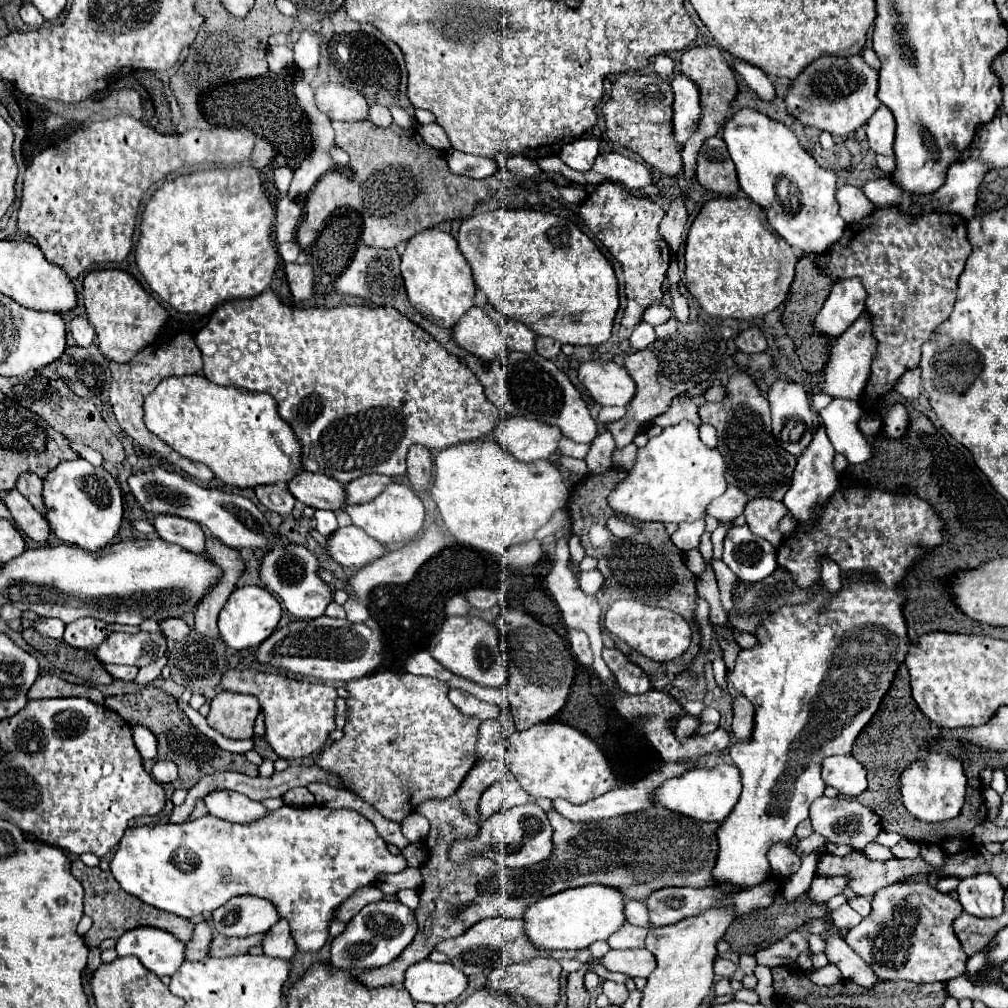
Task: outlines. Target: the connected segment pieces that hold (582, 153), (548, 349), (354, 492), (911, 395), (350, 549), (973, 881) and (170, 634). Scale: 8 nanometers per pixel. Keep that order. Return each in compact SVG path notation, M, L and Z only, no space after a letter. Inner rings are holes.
M576 139L562 147L560 159L574 171L590 171L598 155L598 139Z
M538 337L536 339L536 353L546 359L554 359L560 353L560 343L550 337Z
M364 475L356 481L350 481L344 485L346 489L346 505L358 505L374 499L378 493L384 491L384 487L392 481L392 477L386 475Z
M910 369L910 371L906 371L906 373L898 379L898 383L896 383L894 389L896 389L904 399L908 399L908 401L918 399L918 395L920 395L920 391L922 391L920 369Z
M350 525L338 529L328 537L328 555L346 567L364 567L380 559L386 553L386 545L372 539L360 527Z
M974 875L956 887L962 909L974 917L998 917L1002 913L1002 885L990 875Z
M182 617L162 619L158 625L160 625L162 633L166 635L166 639L170 639L170 641L180 641L182 637L186 637L190 633L190 627L184 623Z

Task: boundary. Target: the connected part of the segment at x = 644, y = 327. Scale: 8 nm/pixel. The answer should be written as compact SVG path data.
M642 321L642 323L632 331L632 335L630 335L630 345L632 345L632 349L642 351L642 349L646 349L650 343L654 343L654 339L656 339L654 327L648 325L646 321Z

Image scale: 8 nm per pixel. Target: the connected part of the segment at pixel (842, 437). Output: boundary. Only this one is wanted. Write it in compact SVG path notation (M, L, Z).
M832 399L828 407L818 411L836 453L842 453L848 463L864 463L872 457L872 443L858 429L862 413L862 407L848 399Z

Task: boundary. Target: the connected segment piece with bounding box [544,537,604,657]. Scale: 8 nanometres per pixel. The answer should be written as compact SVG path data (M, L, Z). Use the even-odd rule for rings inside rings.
M566 537L560 539L556 543L556 557L554 557L554 565L550 569L550 573L546 575L544 579L544 587L546 591L550 593L550 597L556 601L560 613L562 613L562 619L566 623L568 629L580 629L584 631L588 637L590 637L590 643L592 643L592 651L594 651L594 657L600 655L602 651L602 631L600 631L600 605L596 601L596 597L590 597L586 595L580 587L578 587L578 581L574 579L570 567L568 567L568 541Z

